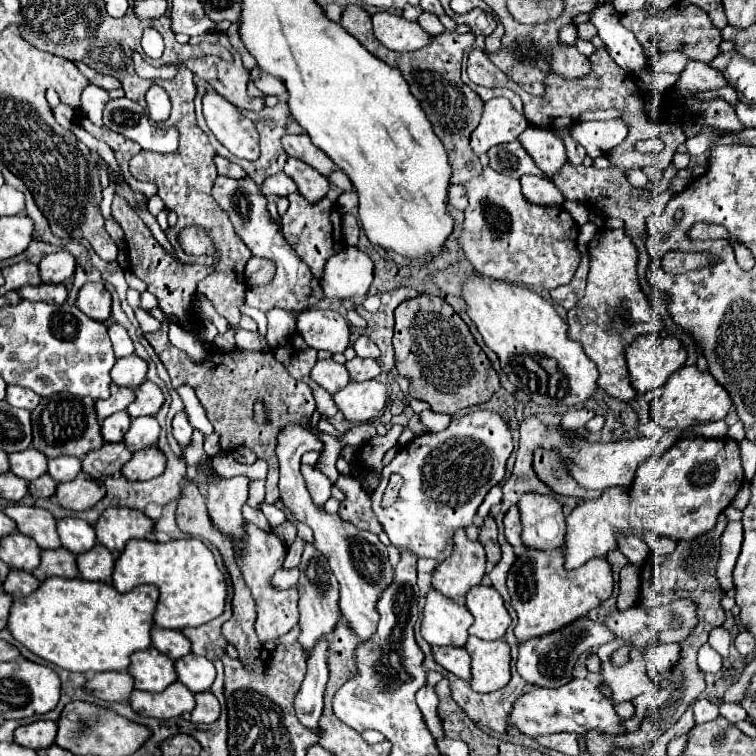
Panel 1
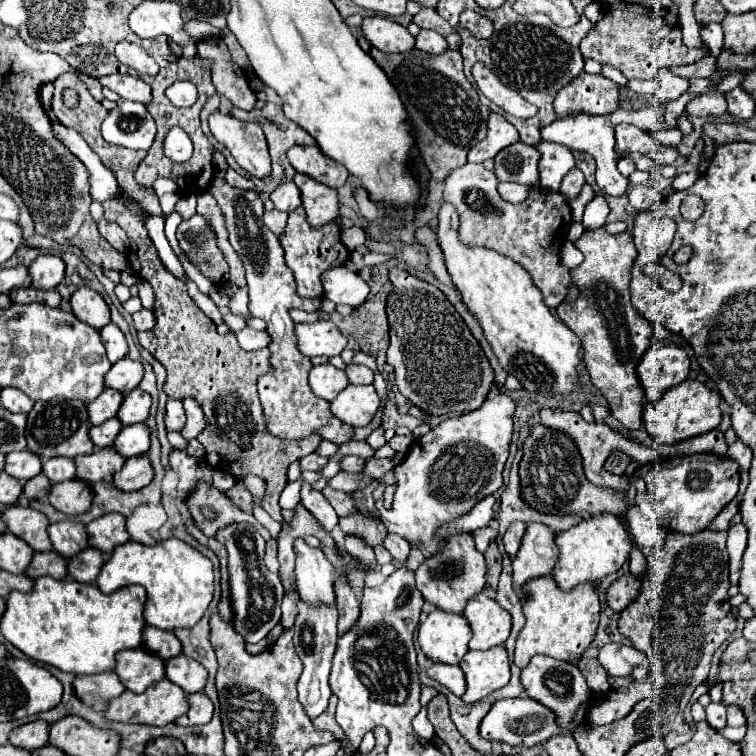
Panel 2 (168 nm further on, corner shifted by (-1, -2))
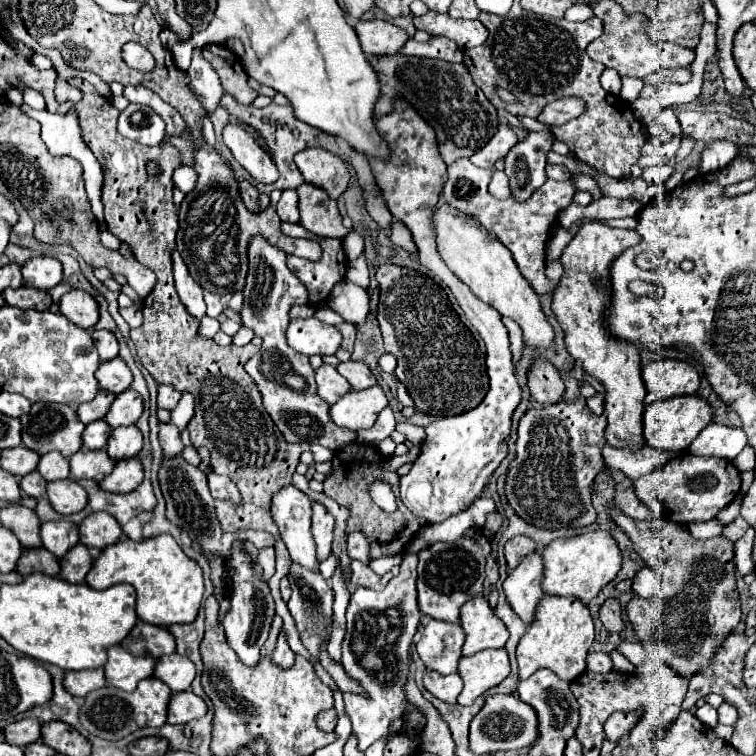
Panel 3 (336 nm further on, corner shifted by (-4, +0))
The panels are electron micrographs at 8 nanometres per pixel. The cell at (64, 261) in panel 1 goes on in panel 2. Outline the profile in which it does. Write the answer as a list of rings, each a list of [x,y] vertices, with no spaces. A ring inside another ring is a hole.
[[[40,255],[30,265],[30,275],[36,289],[54,289],[66,277],[66,263],[58,255]]]

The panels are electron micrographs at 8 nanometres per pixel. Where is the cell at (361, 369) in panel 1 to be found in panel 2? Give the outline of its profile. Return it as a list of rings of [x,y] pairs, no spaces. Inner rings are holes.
[[[348,365],[346,375],[352,385],[370,385],[374,381],[374,373],[366,365]]]

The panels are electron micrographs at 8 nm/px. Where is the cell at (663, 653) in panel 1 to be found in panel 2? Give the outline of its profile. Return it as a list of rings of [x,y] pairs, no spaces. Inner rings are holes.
[[[534,655],[534,659],[530,659],[530,663],[522,669],[522,685],[532,699],[550,707],[558,715],[558,723],[564,733],[574,733],[574,727],[576,727],[576,723],[572,723],[574,713],[576,713],[578,705],[590,697],[586,679],[582,675],[576,675],[574,663],[556,661],[546,655]]]

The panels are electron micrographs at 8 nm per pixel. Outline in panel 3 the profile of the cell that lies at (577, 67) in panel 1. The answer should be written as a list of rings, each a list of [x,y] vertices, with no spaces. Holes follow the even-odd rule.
[[[563,97],[563,99],[557,99],[557,101],[549,103],[541,111],[541,115],[537,117],[537,121],[545,123],[547,127],[565,125],[571,119],[579,117],[583,111],[585,111],[585,103],[581,99],[577,99],[577,97]]]

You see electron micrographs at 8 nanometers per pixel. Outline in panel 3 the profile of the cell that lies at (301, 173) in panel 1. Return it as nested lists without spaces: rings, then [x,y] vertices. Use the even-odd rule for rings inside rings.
[[[303,183],[299,189],[299,223],[317,237],[331,237],[331,239],[345,239],[349,229],[341,225],[341,213],[337,209],[337,201],[333,201],[323,189],[315,185]]]

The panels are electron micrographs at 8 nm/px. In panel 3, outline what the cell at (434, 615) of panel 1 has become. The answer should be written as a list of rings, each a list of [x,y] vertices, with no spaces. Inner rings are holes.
[[[429,621],[417,643],[417,653],[425,667],[441,675],[451,675],[457,671],[463,643],[465,633],[459,623]]]

